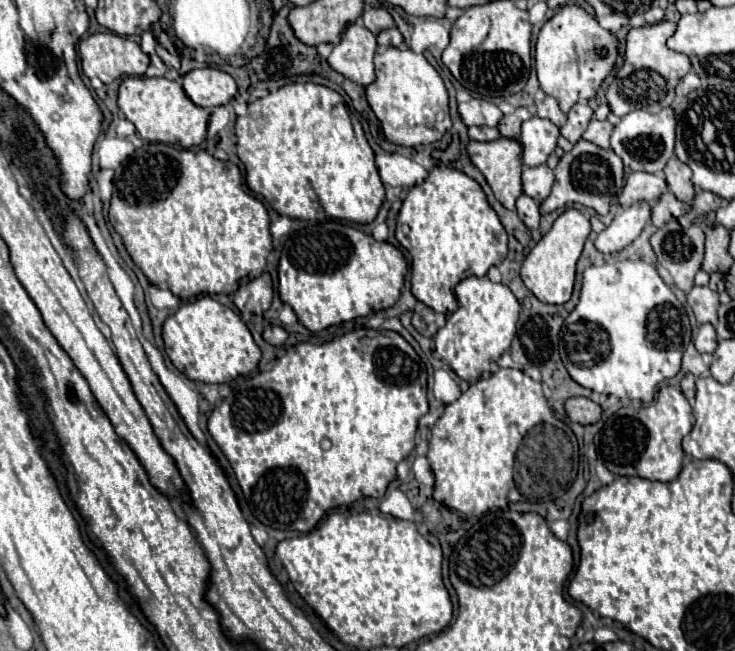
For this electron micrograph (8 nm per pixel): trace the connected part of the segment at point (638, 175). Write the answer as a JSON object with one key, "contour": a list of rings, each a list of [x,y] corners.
{"contour":[[[631,172],[625,176],[625,186],[617,200],[621,206],[631,206],[641,200],[655,204],[659,202],[665,190],[667,190],[667,182],[663,176],[655,176],[647,172]]]}

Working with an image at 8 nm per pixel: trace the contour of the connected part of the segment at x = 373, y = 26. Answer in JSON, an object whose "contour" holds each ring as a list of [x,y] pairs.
{"contour":[[[371,8],[371,10],[365,10],[363,16],[361,16],[363,24],[373,32],[373,34],[379,34],[381,30],[387,30],[391,28],[395,22],[393,22],[393,16],[385,10],[385,8]]]}

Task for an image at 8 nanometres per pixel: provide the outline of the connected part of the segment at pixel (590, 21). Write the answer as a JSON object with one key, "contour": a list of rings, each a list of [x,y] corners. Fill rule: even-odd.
{"contour":[[[563,6],[551,20],[545,22],[537,36],[535,44],[535,70],[539,84],[545,94],[559,100],[559,106],[563,112],[569,112],[573,104],[579,100],[579,54],[581,52],[601,52],[603,60],[609,64],[609,74],[615,72],[617,56],[619,56],[619,40],[605,28],[599,26],[599,22],[587,14],[581,6]]]}

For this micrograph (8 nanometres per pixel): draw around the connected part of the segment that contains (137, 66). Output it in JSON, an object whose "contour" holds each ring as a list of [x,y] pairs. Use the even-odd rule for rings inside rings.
{"contour":[[[113,32],[105,34],[91,34],[81,38],[79,42],[79,56],[81,56],[81,68],[87,78],[99,78],[105,84],[111,84],[113,80],[121,76],[143,76],[149,66],[149,56],[141,50],[137,42],[133,42],[127,36],[119,36]]]}

